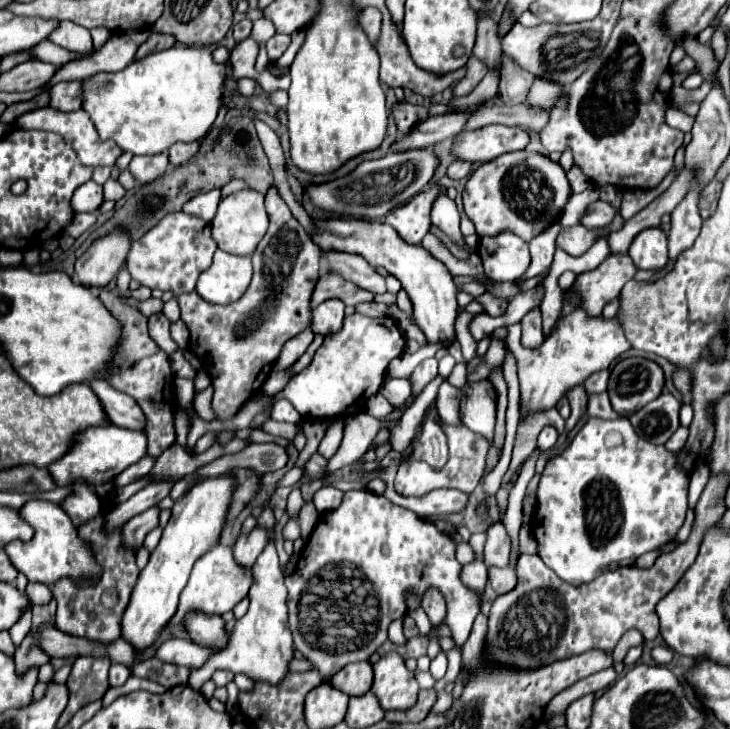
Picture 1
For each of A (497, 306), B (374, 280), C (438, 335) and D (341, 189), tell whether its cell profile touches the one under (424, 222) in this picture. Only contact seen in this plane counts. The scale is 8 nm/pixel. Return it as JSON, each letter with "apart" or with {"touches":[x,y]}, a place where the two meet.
{"A":"apart","B":"apart","C":{"touches":[399,234]},"D":{"touches":[401,205]}}

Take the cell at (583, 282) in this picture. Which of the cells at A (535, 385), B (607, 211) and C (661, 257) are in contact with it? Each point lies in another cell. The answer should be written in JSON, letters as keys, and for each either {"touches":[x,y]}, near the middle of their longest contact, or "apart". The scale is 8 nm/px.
{"A":{"touches":[587,311]},"B":"apart","C":{"touches":[632,261]}}

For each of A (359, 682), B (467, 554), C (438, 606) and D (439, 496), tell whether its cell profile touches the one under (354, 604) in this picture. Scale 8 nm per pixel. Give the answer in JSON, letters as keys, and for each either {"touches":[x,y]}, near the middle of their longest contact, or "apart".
{"A":{"touches":[346,665]},"B":{"touches":[456,557]},"C":{"touches":[443,599]},"D":{"touches":[405,508]}}

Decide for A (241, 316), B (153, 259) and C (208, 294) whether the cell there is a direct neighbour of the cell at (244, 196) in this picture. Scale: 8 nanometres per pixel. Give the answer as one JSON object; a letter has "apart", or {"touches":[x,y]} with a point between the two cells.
{"A":{"touches":[267,226]},"B":{"touches":[213,236]},"C":{"touches":[233,254]}}

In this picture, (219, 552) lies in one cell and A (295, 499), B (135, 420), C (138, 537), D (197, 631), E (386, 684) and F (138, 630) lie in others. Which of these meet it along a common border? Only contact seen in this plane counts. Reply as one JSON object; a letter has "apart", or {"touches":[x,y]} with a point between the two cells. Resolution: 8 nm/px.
{"A":"apart","B":"apart","C":"apart","D":{"touches":[201,611]},"E":"apart","F":{"touches":[188,579]}}

